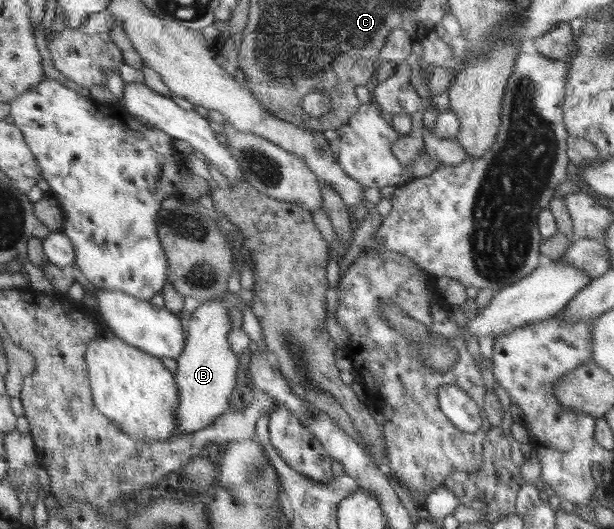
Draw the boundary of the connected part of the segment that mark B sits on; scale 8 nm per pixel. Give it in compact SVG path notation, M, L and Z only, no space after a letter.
M222 296L216 301L201 303L185 318L186 342L177 360L176 374L173 374L179 394L176 409L178 435L202 430L228 410L228 397L235 387L239 368L238 356L227 341L232 330L227 313L229 309Z

